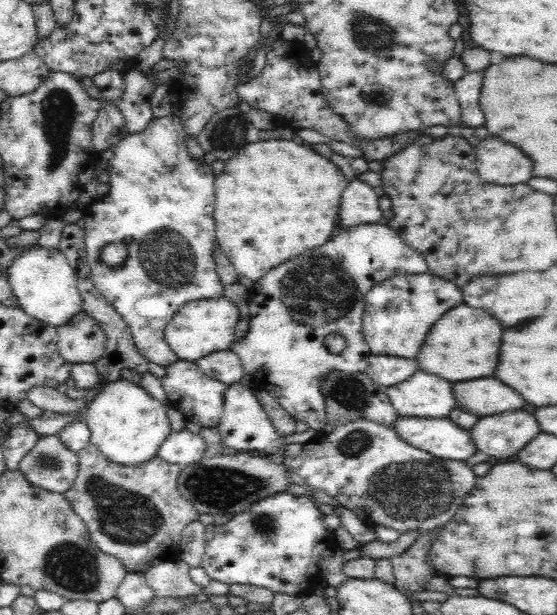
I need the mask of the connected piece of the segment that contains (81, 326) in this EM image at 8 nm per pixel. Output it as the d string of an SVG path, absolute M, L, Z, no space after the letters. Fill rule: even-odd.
M81 311L57 328L58 350L68 363L93 363L106 352L107 336L99 321Z

